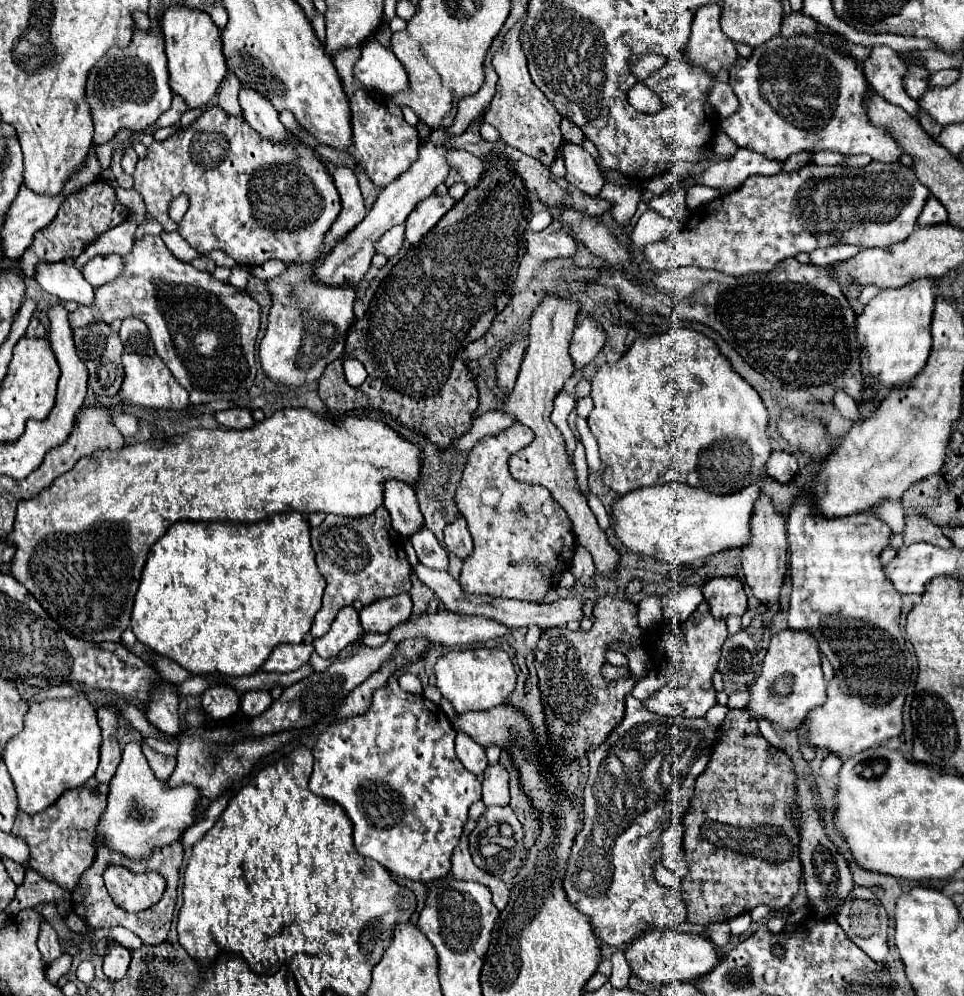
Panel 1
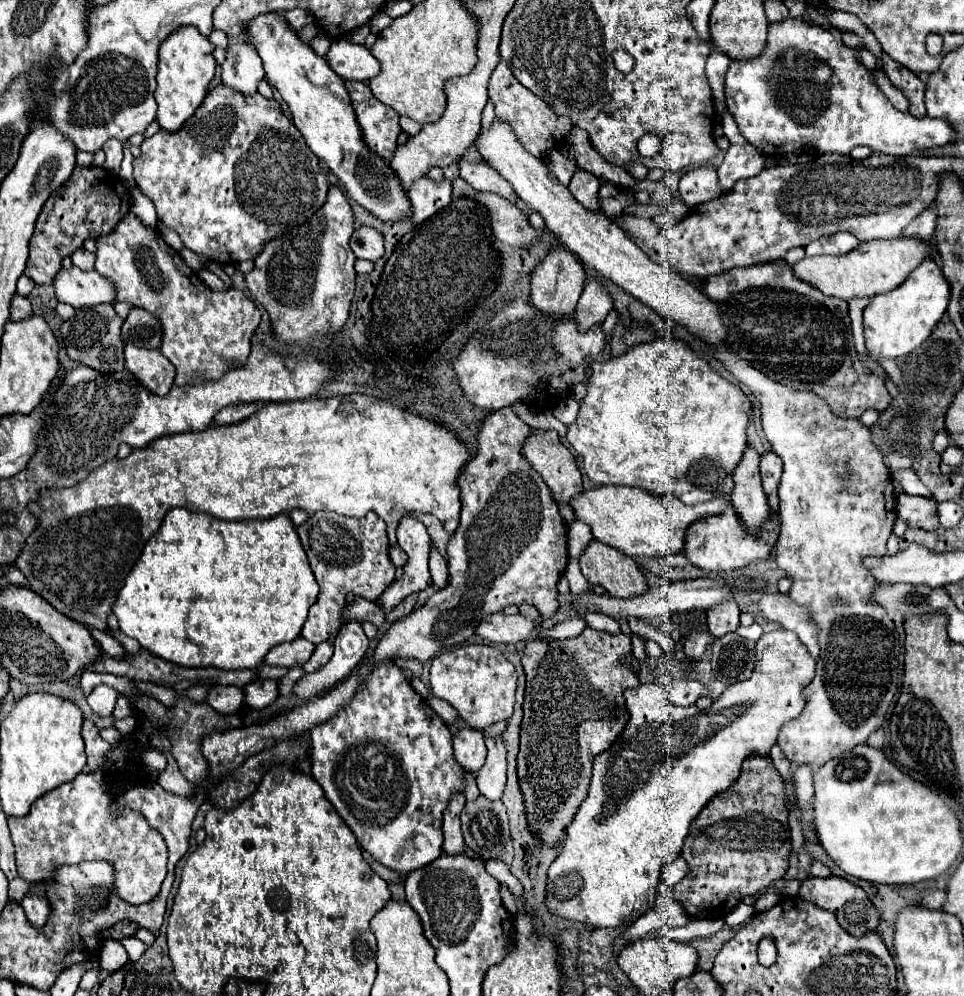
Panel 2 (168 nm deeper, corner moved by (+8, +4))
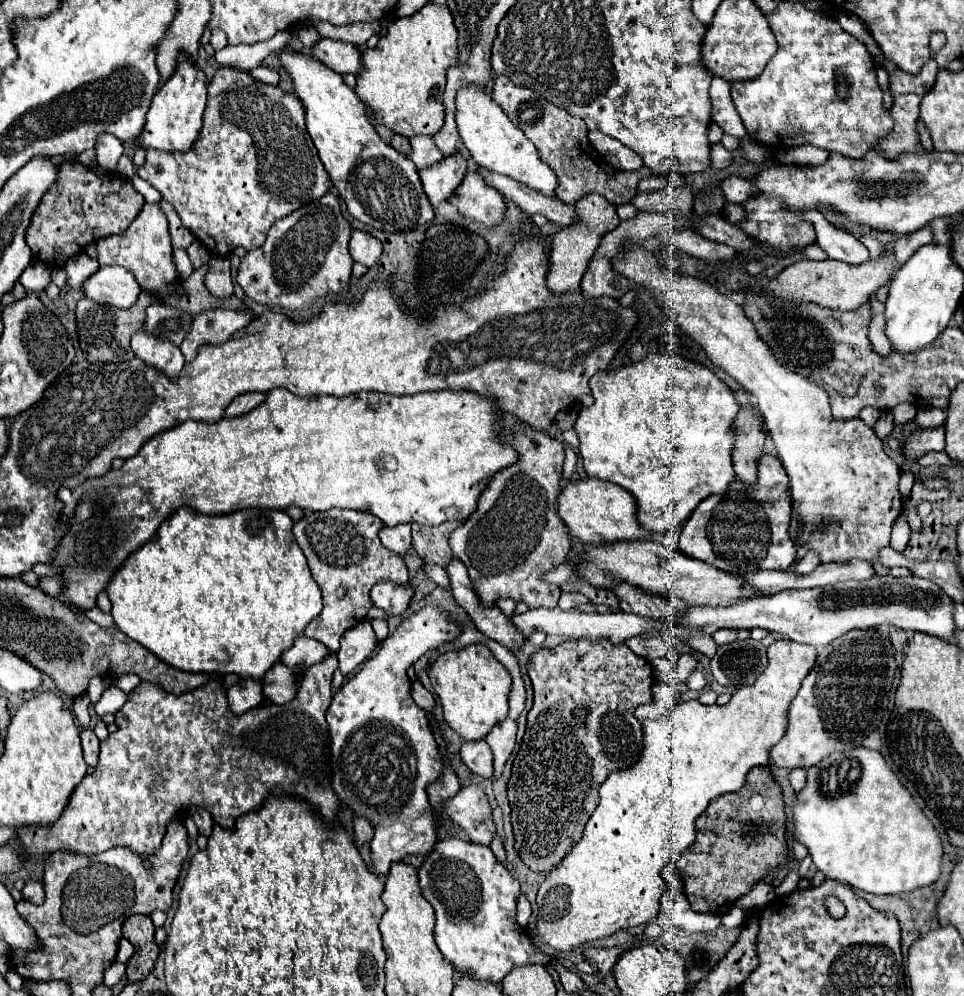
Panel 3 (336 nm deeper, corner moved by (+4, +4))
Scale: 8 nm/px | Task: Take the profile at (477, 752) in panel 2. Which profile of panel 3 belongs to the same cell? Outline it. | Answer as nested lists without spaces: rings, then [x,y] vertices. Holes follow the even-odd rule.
[[[481,739],[481,741],[467,741],[461,745],[459,755],[463,759],[463,763],[477,773],[483,779],[491,779],[493,777],[493,753],[489,749],[489,745]]]

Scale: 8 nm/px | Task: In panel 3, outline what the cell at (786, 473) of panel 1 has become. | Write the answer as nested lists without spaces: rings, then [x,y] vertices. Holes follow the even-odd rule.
[[[763,455],[759,461],[757,461],[757,481],[751,485],[751,489],[745,489],[749,491],[749,497],[735,497],[735,481],[727,487],[727,491],[723,495],[711,495],[707,497],[695,511],[693,515],[687,519],[687,523],[683,525],[683,531],[681,531],[681,539],[679,539],[679,551],[685,553],[687,557],[691,559],[697,559],[697,561],[705,561],[709,565],[715,565],[717,569],[721,571],[729,571],[729,573],[737,573],[737,575],[743,575],[743,573],[755,573],[759,569],[787,569],[795,563],[797,559],[797,547],[789,535],[789,521],[791,521],[791,493],[787,493],[787,473],[783,473],[783,465],[781,461],[775,457],[775,455]]]

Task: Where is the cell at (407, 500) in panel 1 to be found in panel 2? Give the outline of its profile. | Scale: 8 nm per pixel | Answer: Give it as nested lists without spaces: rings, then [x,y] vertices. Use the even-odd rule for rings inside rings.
[[[409,515],[401,517],[397,527],[397,541],[399,547],[407,553],[408,560],[403,567],[399,587],[389,587],[379,597],[379,603],[387,603],[387,613],[393,611],[413,591],[422,591],[432,584],[428,564],[431,539],[425,525]]]

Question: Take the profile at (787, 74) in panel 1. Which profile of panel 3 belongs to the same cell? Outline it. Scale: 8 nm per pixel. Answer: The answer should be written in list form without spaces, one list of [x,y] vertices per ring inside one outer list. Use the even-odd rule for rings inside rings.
[[[781,1],[779,9],[767,15],[767,21],[779,43],[777,53],[757,79],[737,81],[731,85],[731,99],[747,133],[761,145],[773,149],[811,143],[851,159],[863,159],[871,145],[875,147],[875,141],[885,137],[893,127],[891,113],[881,103],[881,87],[877,83],[875,61],[867,53],[865,45],[843,31],[835,19],[823,17],[823,13],[817,11],[809,11],[799,1]]]

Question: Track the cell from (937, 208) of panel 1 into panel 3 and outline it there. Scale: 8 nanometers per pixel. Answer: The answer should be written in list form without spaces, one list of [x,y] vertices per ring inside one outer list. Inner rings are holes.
[[[923,227],[915,233],[909,233],[909,235],[901,235],[899,239],[893,241],[893,255],[897,259],[897,265],[903,265],[919,247],[923,247],[925,243],[931,243],[933,241],[933,231],[931,227]]]

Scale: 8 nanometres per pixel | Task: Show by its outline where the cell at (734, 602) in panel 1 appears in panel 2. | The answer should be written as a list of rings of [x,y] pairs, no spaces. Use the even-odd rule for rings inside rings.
[[[731,597],[731,601],[723,601],[723,605],[715,605],[715,609],[707,609],[707,627],[715,637],[723,633],[731,633],[739,627],[739,605]]]

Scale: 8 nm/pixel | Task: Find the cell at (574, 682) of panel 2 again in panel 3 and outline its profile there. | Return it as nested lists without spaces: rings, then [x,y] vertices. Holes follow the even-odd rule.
[[[571,639],[571,641],[565,641],[563,645],[559,645],[555,649],[539,649],[529,661],[529,677],[533,681],[535,701],[533,701],[533,709],[529,711],[529,721],[527,721],[527,729],[525,729],[521,749],[519,749],[515,761],[513,761],[513,777],[509,779],[509,785],[507,785],[507,797],[509,797],[509,805],[511,805],[511,825],[513,825],[513,835],[515,835],[515,849],[521,857],[521,861],[531,871],[547,875],[549,871],[553,871],[563,861],[565,853],[569,853],[571,847],[583,837],[585,823],[589,821],[595,807],[599,805],[599,787],[601,787],[601,783],[609,777],[611,771],[623,771],[629,765],[635,765],[635,761],[639,759],[639,753],[643,749],[643,727],[641,727],[639,719],[633,713],[635,713],[637,705],[653,701],[651,687],[655,683],[655,677],[653,677],[651,663],[647,659],[637,657],[627,645],[615,647],[607,639],[601,639],[601,641]]]

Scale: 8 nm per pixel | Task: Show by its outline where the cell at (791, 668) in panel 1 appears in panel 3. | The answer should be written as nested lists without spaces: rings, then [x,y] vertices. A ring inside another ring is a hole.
[[[779,639],[775,641],[769,649],[767,649],[767,657],[769,657],[769,665],[767,669],[763,671],[763,675],[751,685],[751,687],[741,687],[737,693],[733,693],[731,701],[727,705],[701,705],[697,699],[695,701],[681,701],[677,705],[677,709],[667,715],[665,719],[661,721],[643,721],[643,731],[645,731],[645,747],[643,747],[643,753],[641,753],[641,759],[631,767],[631,769],[625,769],[625,771],[617,771],[617,773],[611,773],[611,777],[607,777],[607,781],[601,785],[599,793],[601,793],[601,801],[595,809],[595,813],[591,815],[591,819],[587,821],[585,825],[585,835],[581,837],[581,841],[567,853],[567,857],[563,859],[563,863],[551,871],[547,875],[547,879],[541,883],[539,887],[539,893],[537,893],[537,907],[539,907],[539,913],[537,913],[537,919],[535,919],[535,925],[537,925],[537,933],[539,937],[543,939],[543,943],[547,943],[549,947],[553,947],[555,951],[573,951],[577,949],[579,945],[583,943],[589,943],[589,941],[595,941],[595,939],[601,939],[601,937],[607,937],[607,935],[613,935],[621,929],[627,929],[627,927],[635,927],[635,925],[641,925],[641,923],[647,923],[651,921],[657,913],[659,913],[659,899],[663,895],[663,889],[665,889],[665,883],[663,883],[663,877],[661,877],[661,869],[663,865],[679,851],[685,851],[693,845],[695,841],[695,821],[697,817],[707,809],[709,801],[713,797],[719,797],[723,793],[731,793],[731,791],[739,791],[745,783],[745,775],[749,769],[753,767],[763,767],[769,763],[769,749],[783,737],[785,729],[787,729],[787,709],[795,697],[795,693],[799,691],[801,687],[801,681],[805,679],[805,675],[811,671],[811,667],[815,665],[815,647],[811,645],[803,645],[803,643],[793,643],[793,641],[787,641],[787,639]]]

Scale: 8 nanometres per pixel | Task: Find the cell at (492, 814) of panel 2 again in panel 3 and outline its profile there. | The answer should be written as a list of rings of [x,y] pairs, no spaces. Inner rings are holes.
[[[479,785],[463,787],[455,797],[443,803],[443,813],[459,827],[463,827],[473,843],[489,845],[495,833],[491,819],[491,805]]]

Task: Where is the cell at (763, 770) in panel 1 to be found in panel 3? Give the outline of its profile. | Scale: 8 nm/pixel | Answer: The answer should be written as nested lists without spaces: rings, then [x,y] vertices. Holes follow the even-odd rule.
[[[767,767],[751,769],[747,783],[739,791],[725,793],[709,803],[705,813],[695,821],[695,843],[677,861],[685,897],[693,911],[725,915],[733,907],[733,901],[743,897],[775,867],[787,863],[783,807],[781,787]]]

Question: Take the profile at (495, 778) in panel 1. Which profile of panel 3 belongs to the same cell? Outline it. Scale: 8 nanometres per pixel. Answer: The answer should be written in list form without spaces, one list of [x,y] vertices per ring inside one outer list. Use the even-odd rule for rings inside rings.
[[[507,717],[499,725],[495,725],[491,729],[491,733],[485,737],[485,741],[489,743],[489,747],[491,747],[493,755],[495,755],[495,777],[493,779],[497,779],[501,775],[503,765],[509,759],[511,749],[515,745],[515,735],[517,735],[517,721]]]

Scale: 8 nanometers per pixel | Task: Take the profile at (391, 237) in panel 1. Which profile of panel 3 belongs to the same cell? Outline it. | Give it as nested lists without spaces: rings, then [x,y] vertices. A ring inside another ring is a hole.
[[[353,231],[351,241],[349,241],[349,253],[353,257],[353,261],[371,267],[377,263],[377,259],[383,253],[381,241],[375,239],[373,235],[365,233],[365,231]]]

